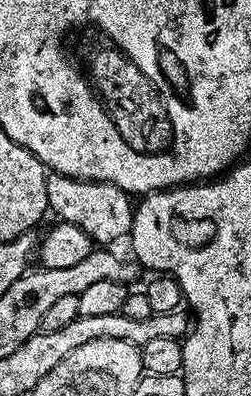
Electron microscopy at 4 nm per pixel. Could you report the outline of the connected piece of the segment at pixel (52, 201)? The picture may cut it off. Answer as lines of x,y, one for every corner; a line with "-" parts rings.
47,172
46,186
48,187
49,212
55,213
58,221
67,221
80,231
84,231
95,243
110,243
118,241
129,234
134,222
135,206
131,194
125,193
107,181
83,181
80,177
69,177
59,173

